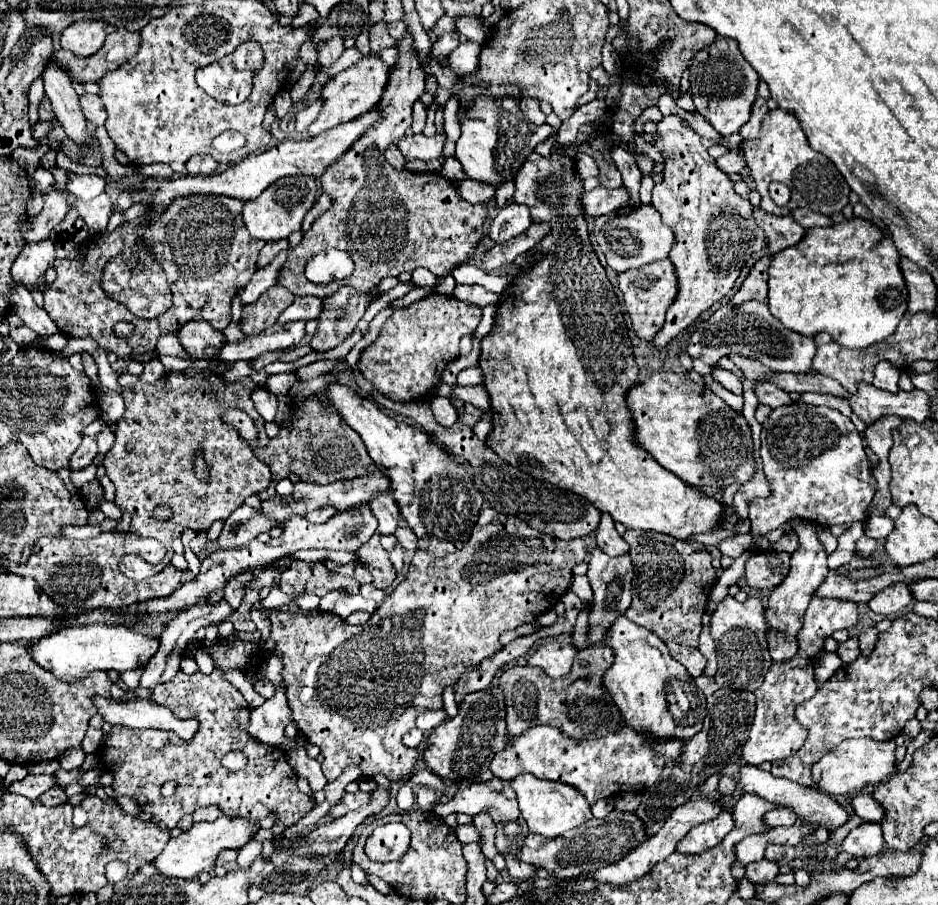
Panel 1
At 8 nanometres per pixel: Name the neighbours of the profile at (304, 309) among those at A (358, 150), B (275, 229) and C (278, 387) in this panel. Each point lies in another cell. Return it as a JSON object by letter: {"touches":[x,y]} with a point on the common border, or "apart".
{"A":{"touches":[310,295]},"B":"apart","C":"apart"}

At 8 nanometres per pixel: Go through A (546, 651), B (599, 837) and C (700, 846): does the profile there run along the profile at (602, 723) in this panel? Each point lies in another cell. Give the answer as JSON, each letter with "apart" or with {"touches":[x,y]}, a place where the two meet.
{"A":{"touches":[551,675]},"B":"apart","C":"apart"}

